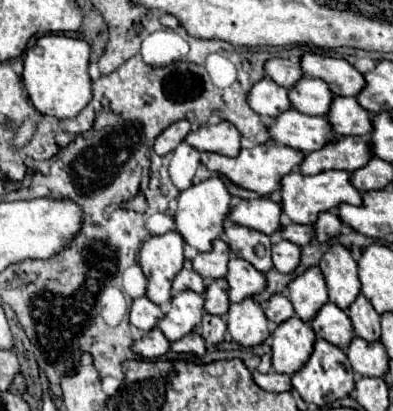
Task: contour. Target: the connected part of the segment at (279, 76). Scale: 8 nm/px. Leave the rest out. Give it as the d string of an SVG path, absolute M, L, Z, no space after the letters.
M271 58L265 64L265 76L283 88L291 88L303 76L303 72L299 66L285 58Z

